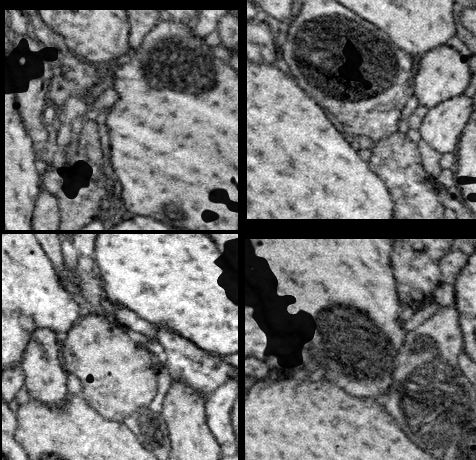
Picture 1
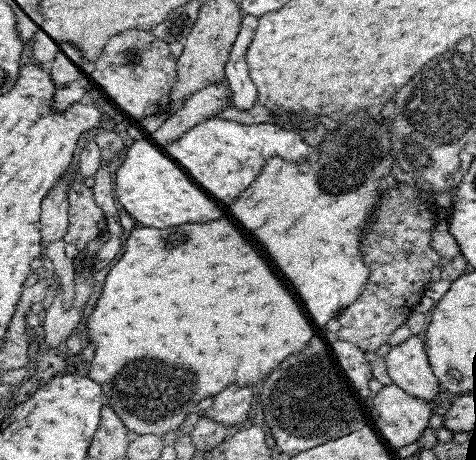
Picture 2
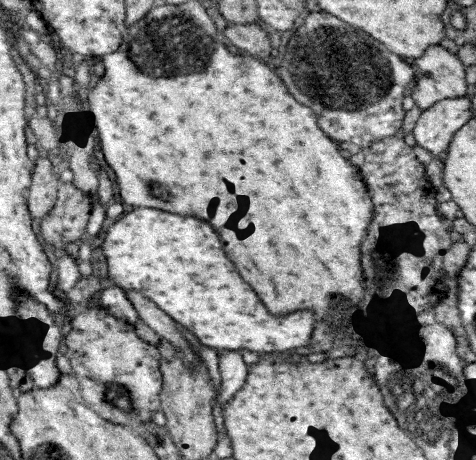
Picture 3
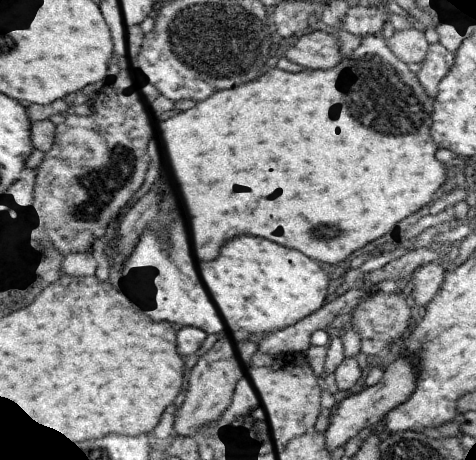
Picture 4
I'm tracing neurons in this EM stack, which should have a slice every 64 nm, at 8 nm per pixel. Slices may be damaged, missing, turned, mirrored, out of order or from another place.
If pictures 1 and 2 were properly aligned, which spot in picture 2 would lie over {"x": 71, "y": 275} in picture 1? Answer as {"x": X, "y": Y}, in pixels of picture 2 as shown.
{"x": 92, "y": 152}

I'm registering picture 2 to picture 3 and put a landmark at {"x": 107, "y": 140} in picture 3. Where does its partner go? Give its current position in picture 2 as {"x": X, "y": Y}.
{"x": 107, "y": 289}

